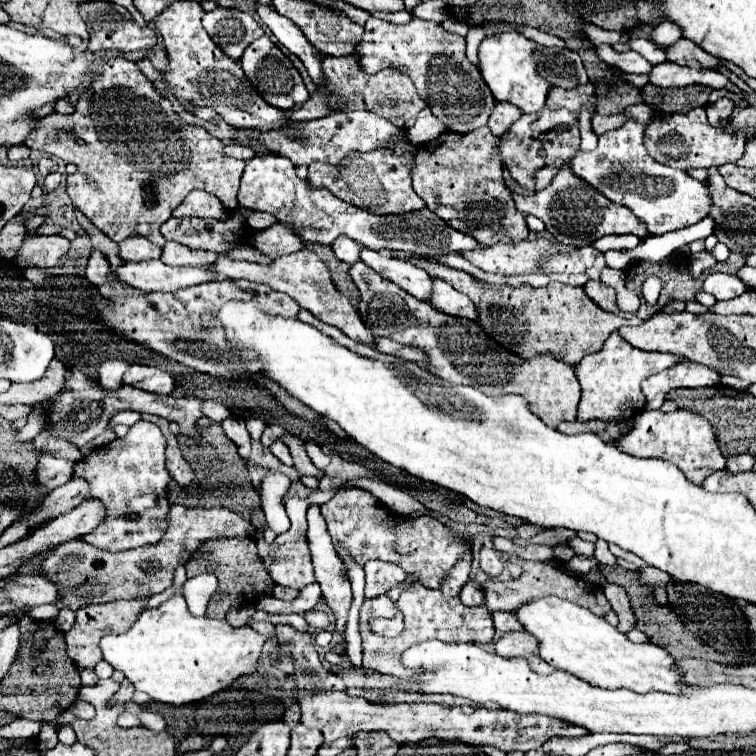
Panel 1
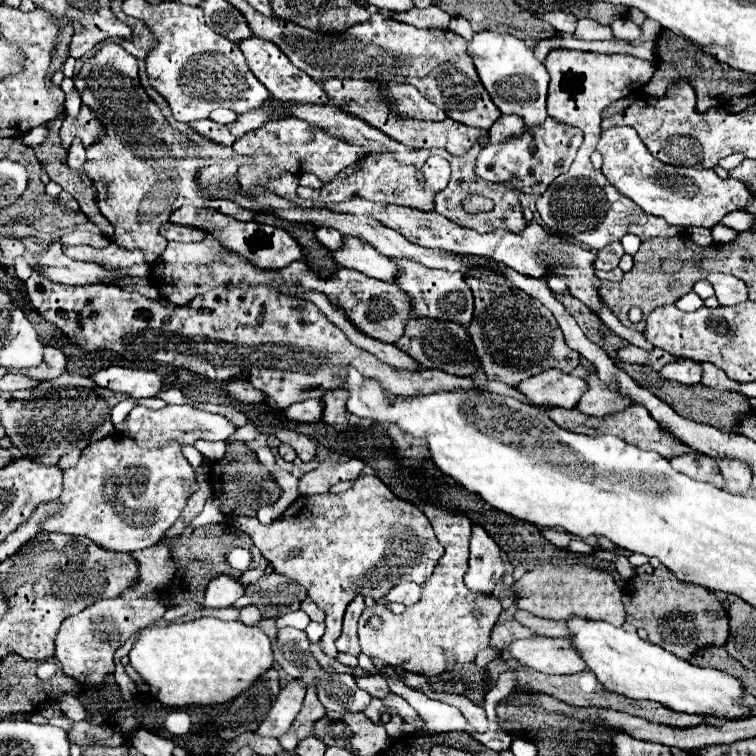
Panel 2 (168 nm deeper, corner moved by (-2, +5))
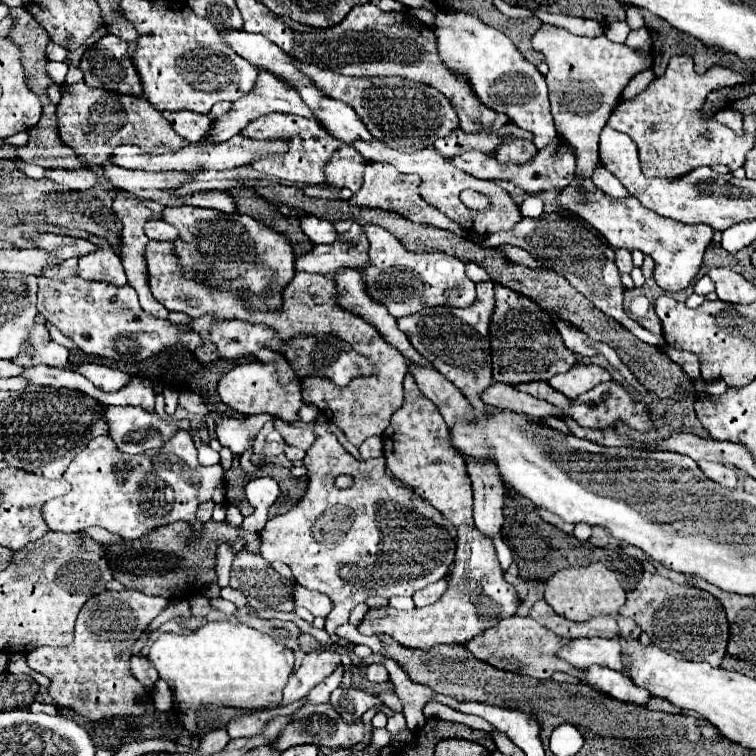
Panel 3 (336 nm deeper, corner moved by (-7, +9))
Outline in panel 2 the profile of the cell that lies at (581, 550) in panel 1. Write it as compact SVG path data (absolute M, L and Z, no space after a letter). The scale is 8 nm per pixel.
M544 529L542 530L542 536L548 542L552 542L554 546L558 546L558 548L566 548L570 544L570 540L572 540L572 534L558 529Z

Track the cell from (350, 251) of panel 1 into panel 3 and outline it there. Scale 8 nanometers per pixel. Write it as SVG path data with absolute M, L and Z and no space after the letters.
M305 214L299 220L301 220L303 232L309 236L309 240L313 244L333 244L337 234L335 234L335 228L333 228L333 224L329 220L317 218L313 214Z

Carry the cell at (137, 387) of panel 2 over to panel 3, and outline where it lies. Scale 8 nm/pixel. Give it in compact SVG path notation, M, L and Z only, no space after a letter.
M67 364L67 368L83 374L87 380L91 380L103 392L115 392L131 380L129 374L109 368L109 366L101 366L101 364Z

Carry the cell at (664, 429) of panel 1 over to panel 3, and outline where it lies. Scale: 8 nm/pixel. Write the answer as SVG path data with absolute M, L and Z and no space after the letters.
M701 460L697 462L699 468L705 472L707 478L711 478L713 482L725 486L725 488L737 488L737 476L731 468L719 464L719 462L709 462L709 460Z

